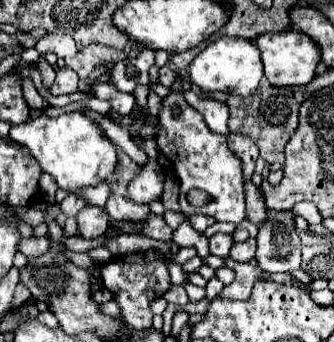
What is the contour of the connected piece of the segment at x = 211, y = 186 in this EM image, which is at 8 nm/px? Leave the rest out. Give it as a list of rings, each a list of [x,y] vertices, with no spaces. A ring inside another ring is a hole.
[[[171,93],[161,99],[159,109],[159,137],[157,145],[167,155],[169,163],[175,169],[175,175],[179,179],[179,207],[183,215],[209,215],[215,221],[229,221],[239,225],[245,219],[245,193],[243,193],[243,173],[241,173],[241,159],[229,151],[227,139],[219,133],[213,133],[203,117],[185,103],[181,93]],[[173,107],[181,107],[181,117],[173,115]],[[189,189],[203,189],[207,191],[213,201],[205,207],[191,207],[187,203],[187,191]]]

